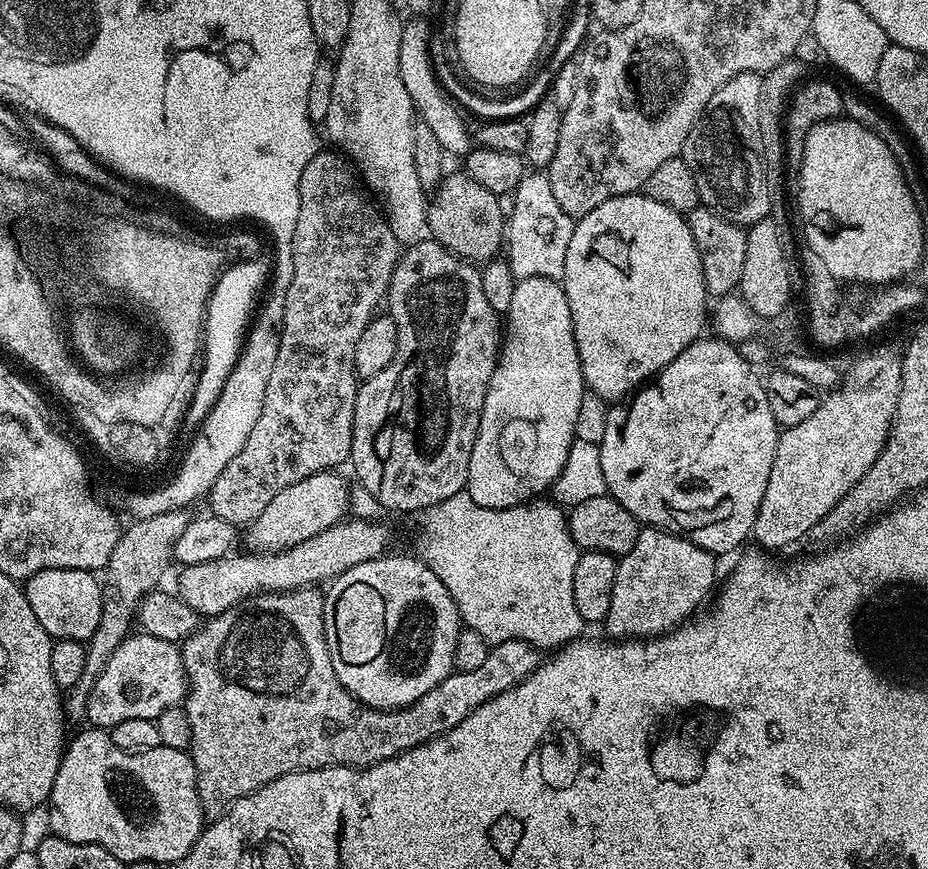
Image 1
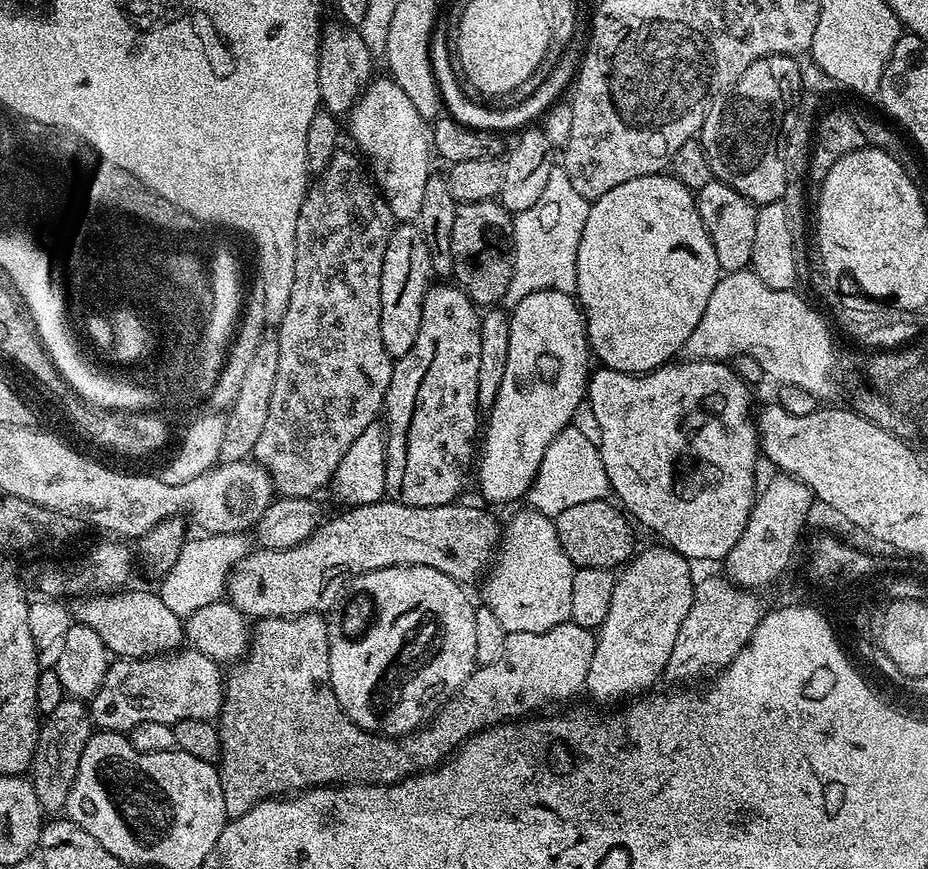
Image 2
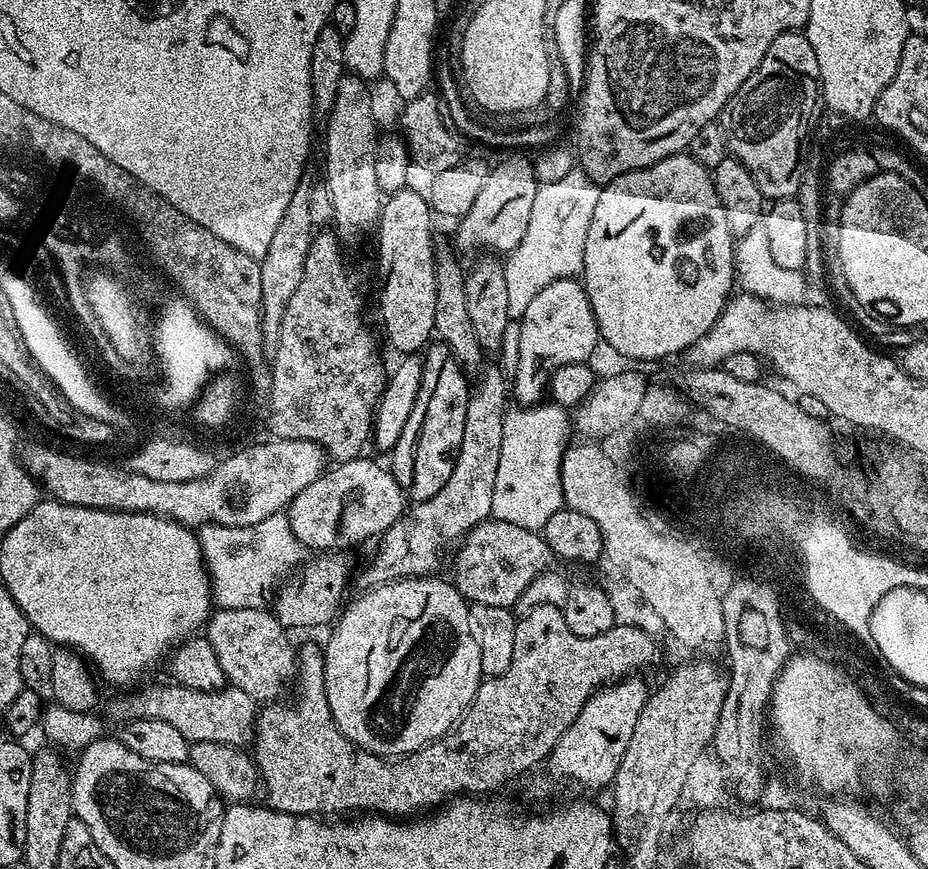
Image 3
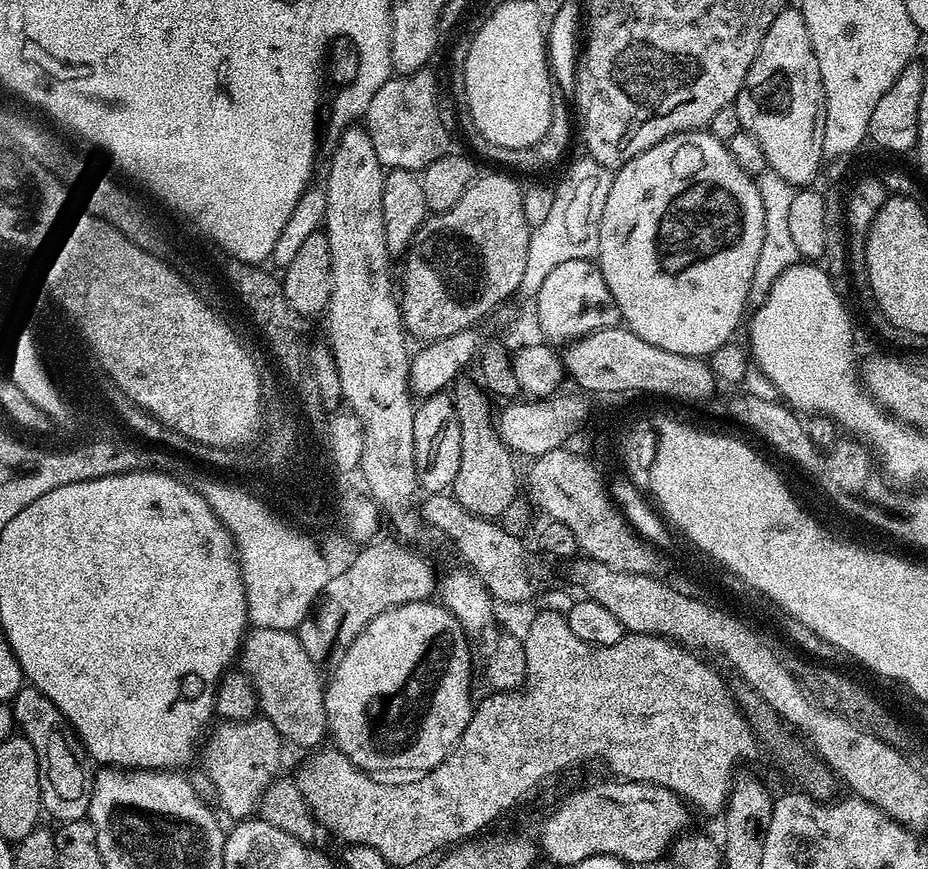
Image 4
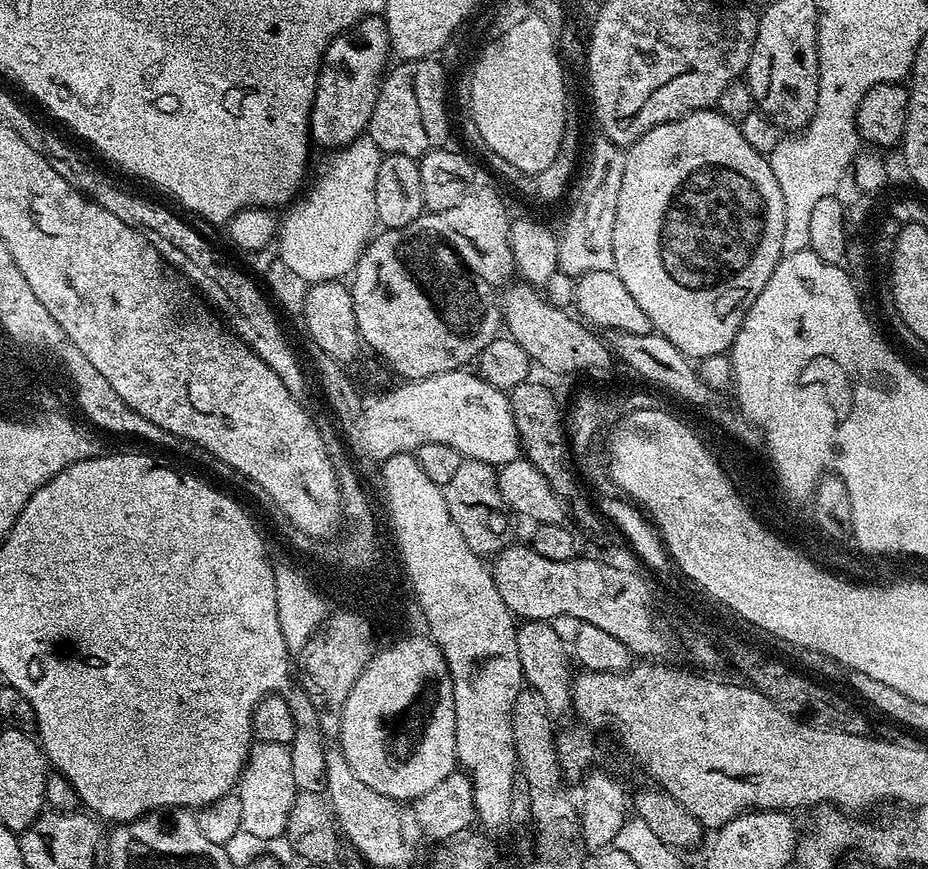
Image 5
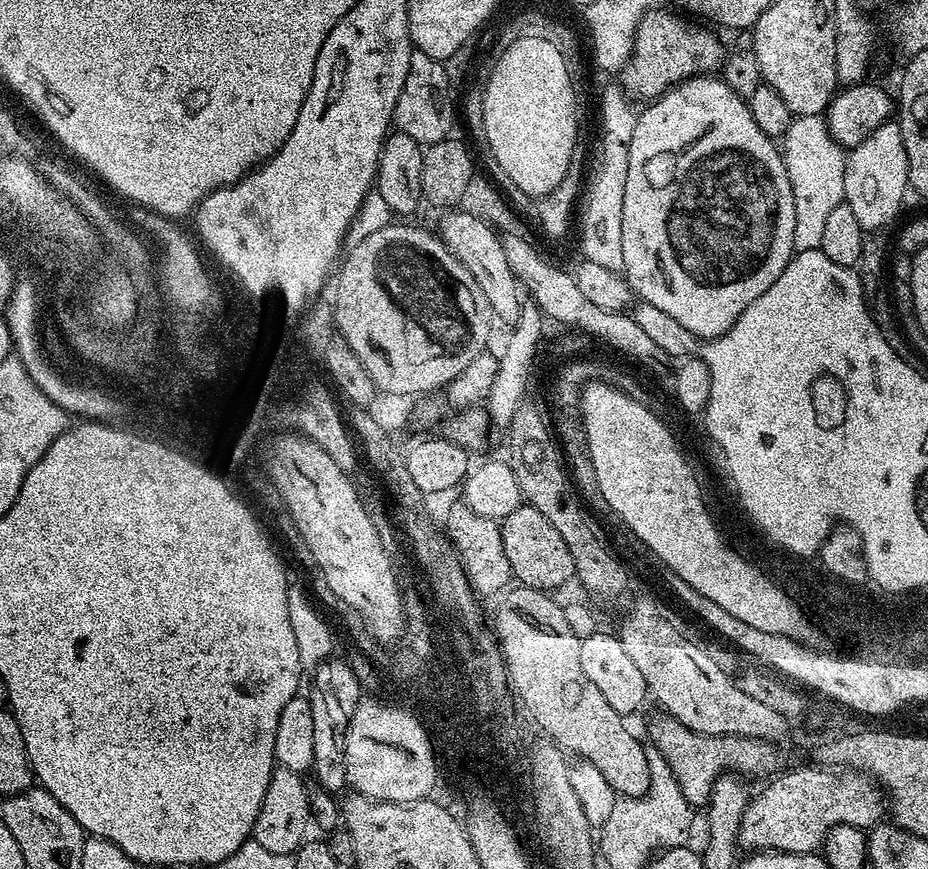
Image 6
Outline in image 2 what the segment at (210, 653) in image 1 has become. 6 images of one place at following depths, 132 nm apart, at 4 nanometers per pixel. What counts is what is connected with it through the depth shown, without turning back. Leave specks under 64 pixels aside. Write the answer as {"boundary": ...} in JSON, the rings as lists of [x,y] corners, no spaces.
{"boundary":[[[307,612],[301,616],[266,616],[257,619],[250,628],[250,639],[243,653],[242,662],[231,665],[227,669],[224,682],[224,705],[220,707],[218,717],[218,731],[220,733],[220,758],[218,767],[220,770],[220,781],[222,782],[222,799],[226,802],[226,814],[229,820],[236,820],[246,810],[250,810],[256,804],[264,800],[283,797],[285,794],[299,794],[309,788],[323,788],[325,786],[343,786],[346,784],[396,784],[408,776],[414,776],[417,772],[429,772],[444,763],[461,744],[475,736],[477,732],[485,732],[495,724],[503,724],[527,717],[529,714],[539,713],[547,704],[556,704],[559,700],[568,700],[577,691],[583,689],[586,682],[586,674],[590,670],[590,658],[594,658],[594,646],[596,645],[597,633],[591,628],[583,628],[574,623],[559,624],[545,632],[509,632],[504,637],[504,649],[502,654],[494,662],[481,664],[466,678],[466,682],[456,693],[443,701],[442,707],[431,720],[422,728],[399,738],[393,738],[375,732],[362,730],[342,710],[338,698],[332,689],[330,682],[330,650],[328,649],[328,620],[319,612]]]}

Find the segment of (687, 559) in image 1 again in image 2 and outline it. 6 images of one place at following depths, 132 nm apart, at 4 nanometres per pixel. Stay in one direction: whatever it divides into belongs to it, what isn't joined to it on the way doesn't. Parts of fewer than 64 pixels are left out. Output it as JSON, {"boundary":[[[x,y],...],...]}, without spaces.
{"boundary":[[[659,547],[637,551],[616,576],[610,610],[606,613],[606,622],[599,626],[594,658],[590,658],[590,670],[583,686],[583,691],[589,692],[600,704],[647,693],[651,689],[648,687],[663,677],[682,618],[690,611],[693,565],[672,548]]]}

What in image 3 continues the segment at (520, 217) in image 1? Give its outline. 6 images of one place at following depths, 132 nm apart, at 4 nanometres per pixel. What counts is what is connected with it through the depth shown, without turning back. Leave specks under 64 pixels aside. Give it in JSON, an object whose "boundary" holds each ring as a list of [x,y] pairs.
{"boundary":[[[579,170],[566,174],[566,178],[558,178],[558,182],[537,187],[526,235],[503,261],[507,309],[512,322],[526,314],[526,306],[530,306],[532,299],[546,290],[550,282],[575,280],[583,273],[586,234],[590,230],[590,218],[594,218],[594,206],[598,206],[600,190],[601,185]]]}

